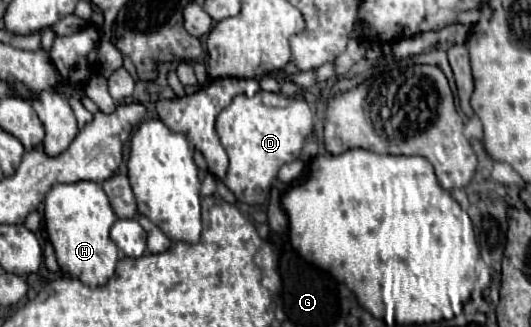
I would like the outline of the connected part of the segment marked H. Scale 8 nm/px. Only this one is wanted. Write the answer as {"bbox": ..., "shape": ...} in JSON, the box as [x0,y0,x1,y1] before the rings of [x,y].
{"bbox":[44,181,118,285],"shape":[[[94,181],[56,183],[44,201],[44,221],[54,245],[60,269],[86,285],[104,285],[114,275],[118,263],[118,247],[110,239],[110,227],[116,223],[114,209],[104,189]]]}

